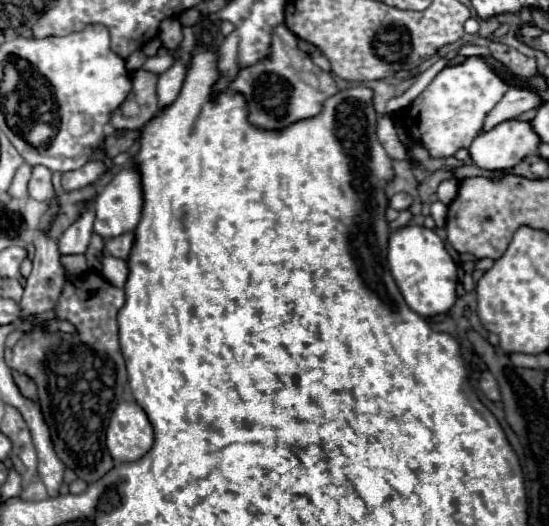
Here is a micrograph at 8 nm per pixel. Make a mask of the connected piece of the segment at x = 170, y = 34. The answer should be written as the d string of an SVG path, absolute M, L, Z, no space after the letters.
M168 18L162 22L160 26L160 40L164 42L164 46L174 52L180 44L182 44L182 26L176 18Z

